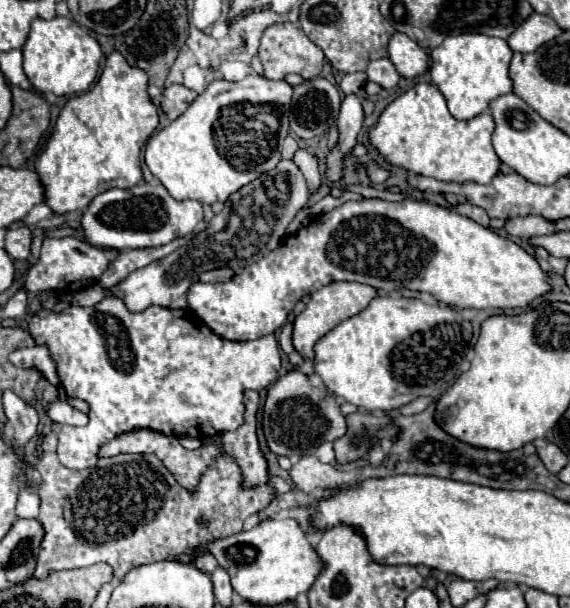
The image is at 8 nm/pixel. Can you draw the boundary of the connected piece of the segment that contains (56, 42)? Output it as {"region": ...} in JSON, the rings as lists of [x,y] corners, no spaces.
{"region":[[[55,16],[53,20],[37,18],[31,24],[29,38],[23,46],[23,70],[37,92],[69,96],[89,90],[89,86],[97,78],[101,56],[103,52],[97,40],[83,32],[71,18],[63,16]]]}

